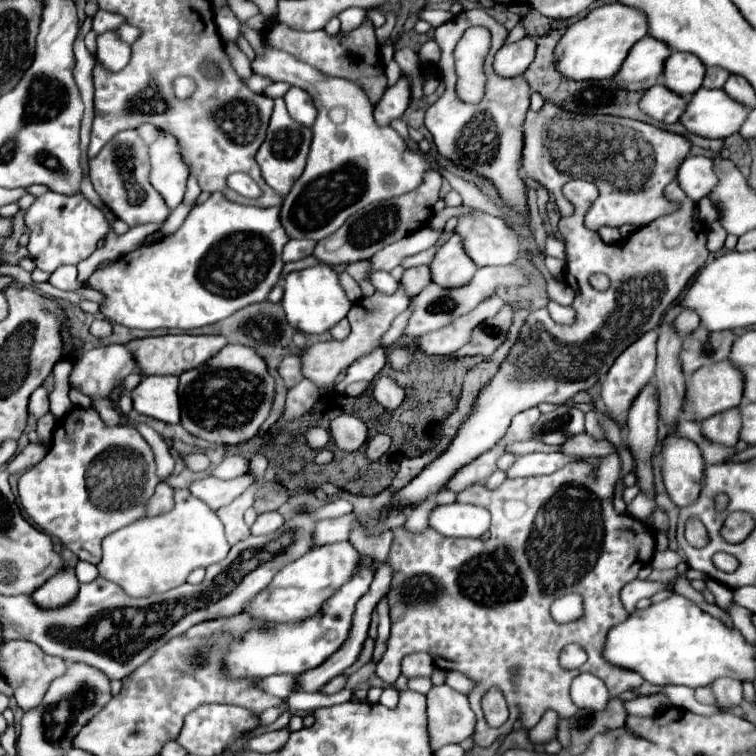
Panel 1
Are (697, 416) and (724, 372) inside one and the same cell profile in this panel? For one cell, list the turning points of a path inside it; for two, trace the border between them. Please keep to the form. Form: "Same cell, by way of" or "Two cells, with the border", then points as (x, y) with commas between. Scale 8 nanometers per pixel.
Same cell, by way of (713, 394)

